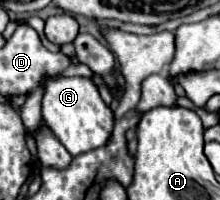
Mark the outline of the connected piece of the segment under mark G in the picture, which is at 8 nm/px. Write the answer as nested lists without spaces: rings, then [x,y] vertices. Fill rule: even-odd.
[[[49,75],[41,81],[43,93],[43,121],[51,127],[53,135],[65,145],[65,149],[75,157],[85,151],[103,147],[113,131],[113,111],[103,103],[97,85],[87,77],[63,77]]]

